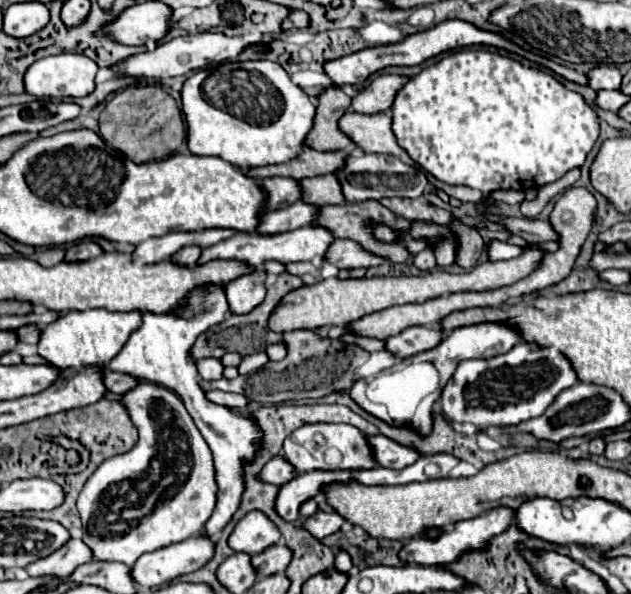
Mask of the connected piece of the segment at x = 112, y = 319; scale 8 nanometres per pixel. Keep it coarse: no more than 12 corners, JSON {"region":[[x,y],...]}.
{"region":[[68,311],[40,337],[60,369],[110,363],[140,313]]}

